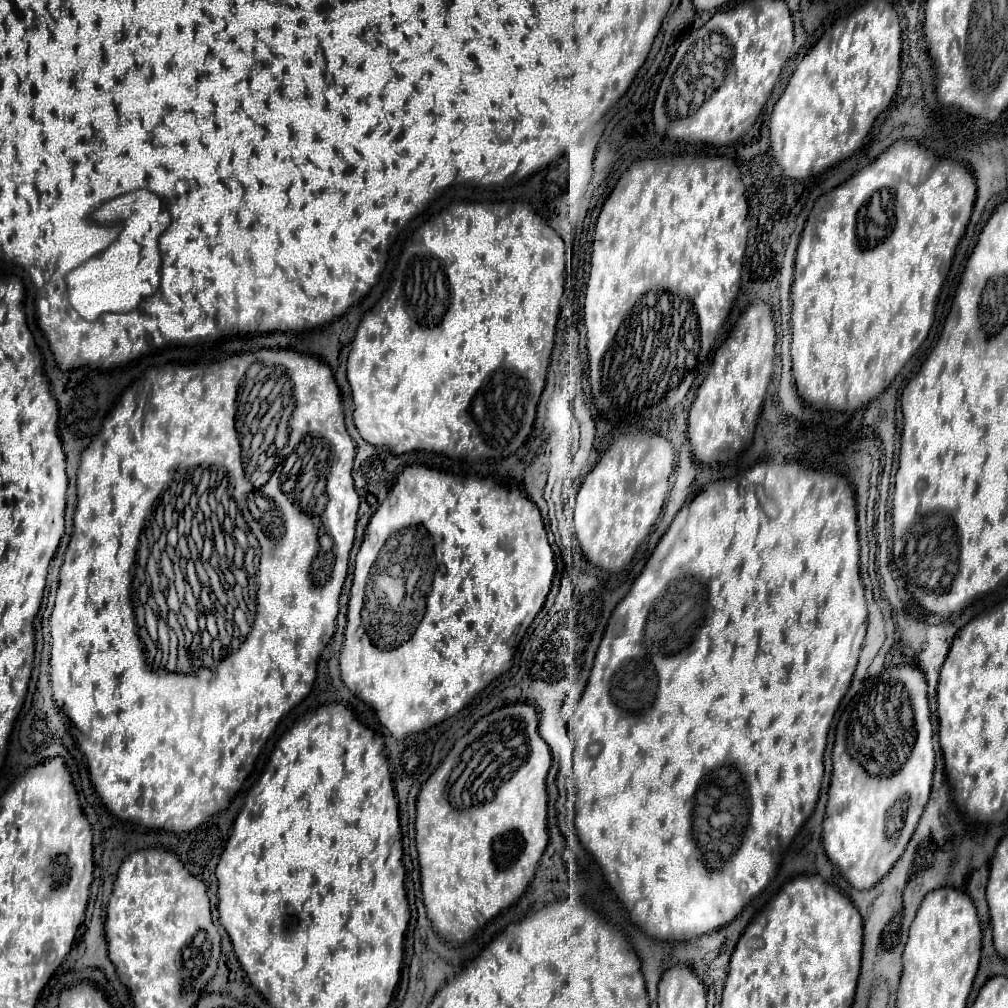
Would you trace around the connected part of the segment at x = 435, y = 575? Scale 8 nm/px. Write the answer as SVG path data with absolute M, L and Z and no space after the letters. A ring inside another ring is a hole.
M412 464L399 474L395 486L391 488L391 494L383 500L383 506L371 516L371 522L365 530L365 540L361 544L361 550L355 558L355 572L353 572L353 586L349 594L349 612L347 612L347 628L345 628L345 642L341 650L341 678L347 684L349 690L353 690L359 698L369 702L379 722L391 732L393 738L403 738L411 732L427 730L445 718L457 714L465 704L473 700L477 692L481 692L491 680L495 680L499 674L509 670L513 652L527 632L529 624L535 620L537 612L541 610L555 572L553 562L553 550L545 536L545 526L539 514L539 508L529 500L528 496L515 486L510 480L502 481L495 477L460 476L449 471ZM381 574L391 574L395 580L401 580L403 584L403 598L397 600L395 606L395 594L381 594Z

